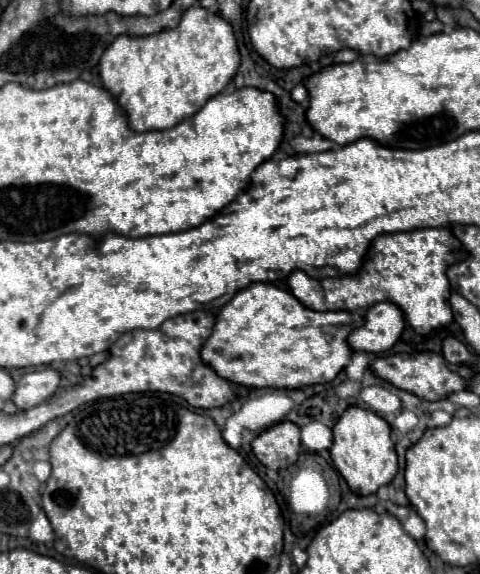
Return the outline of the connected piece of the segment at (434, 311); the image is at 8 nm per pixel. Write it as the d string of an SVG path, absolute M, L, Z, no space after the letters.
M425 227L425 229L413 229L413 231L405 231L405 233L385 233L385 235L379 235L373 239L373 243L369 245L369 251L367 251L367 257L363 261L363 267L357 275L349 275L349 277L343 277L343 279L323 279L323 281L317 281L313 277L309 277L305 271L293 271L289 277L287 277L287 285L291 289L291 293L301 301L305 303L307 307L315 309L315 311L357 311L357 309L365 309L365 307L371 307L379 301L391 301L395 303L397 307L401 307L405 319L411 323L411 327L417 331L417 333L427 333L427 331L433 331L437 327L445 327L451 323L453 319L453 313L451 313L451 305L449 305L449 293L451 293L451 287L449 287L449 281L447 281L447 267L453 265L455 261L461 259L461 245L459 241L453 237L453 233L445 227Z

